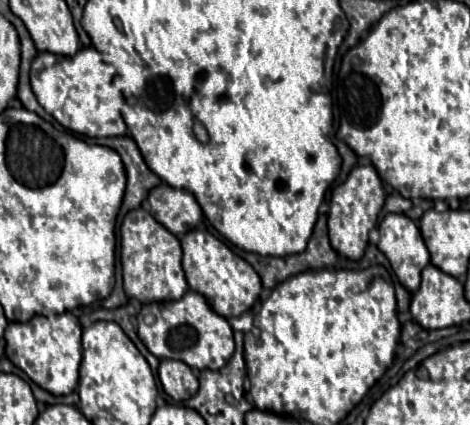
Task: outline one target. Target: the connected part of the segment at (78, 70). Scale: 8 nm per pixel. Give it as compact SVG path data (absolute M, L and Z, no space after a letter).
M83 47L71 57L39 53L31 65L31 87L41 107L65 129L87 137L113 137L127 133L127 125L121 117L125 93L115 85L115 79L121 73L123 71L115 65L103 63L99 51L93 47Z

